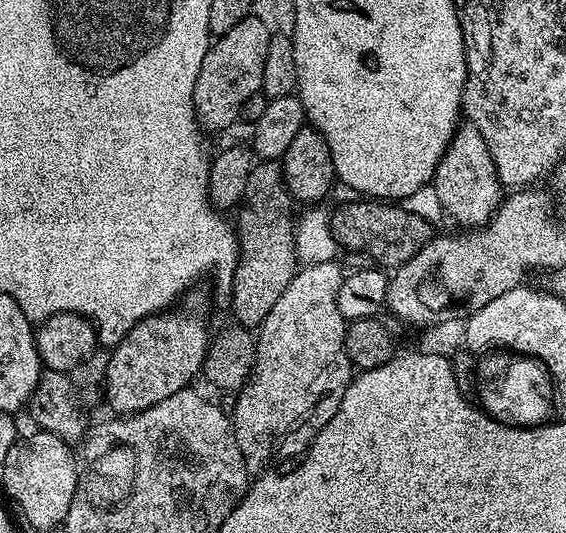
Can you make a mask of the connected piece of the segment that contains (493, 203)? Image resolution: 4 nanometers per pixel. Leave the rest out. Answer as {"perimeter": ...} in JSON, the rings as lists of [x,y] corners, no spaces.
{"perimeter":[[[462,121],[453,134],[444,156],[436,166],[432,186],[438,193],[440,206],[448,219],[453,218],[463,228],[476,228],[488,222],[501,205],[503,187],[495,172],[491,152],[483,141],[483,136],[469,121]]]}

